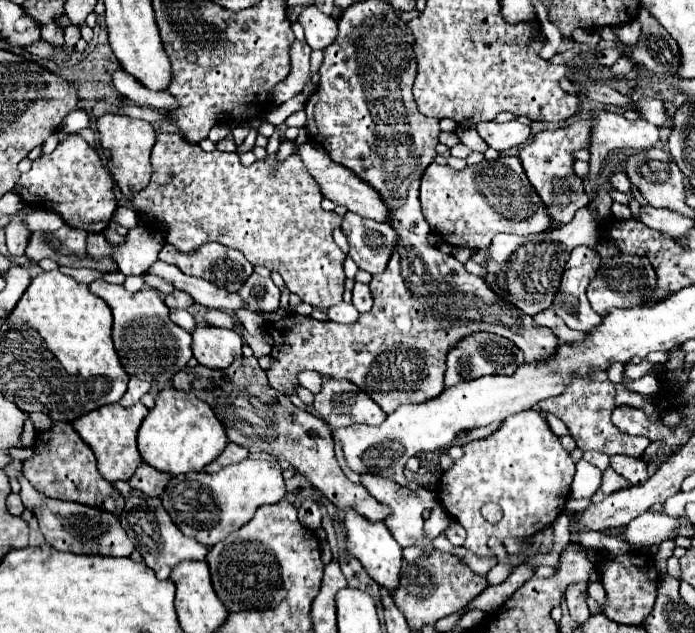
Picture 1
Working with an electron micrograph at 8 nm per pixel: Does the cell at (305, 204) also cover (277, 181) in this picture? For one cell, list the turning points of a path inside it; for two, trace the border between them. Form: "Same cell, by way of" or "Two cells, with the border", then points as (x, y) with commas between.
Same cell, by way of (301, 208)

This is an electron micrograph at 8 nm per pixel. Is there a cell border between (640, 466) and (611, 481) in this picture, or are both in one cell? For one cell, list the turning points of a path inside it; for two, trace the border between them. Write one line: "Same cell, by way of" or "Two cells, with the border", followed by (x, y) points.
Two cells, with the border (610, 466), (612, 469), (614, 469), (616, 473), (619, 473), (623, 478), (626, 478), (628, 481), (630, 481), (631, 486)

